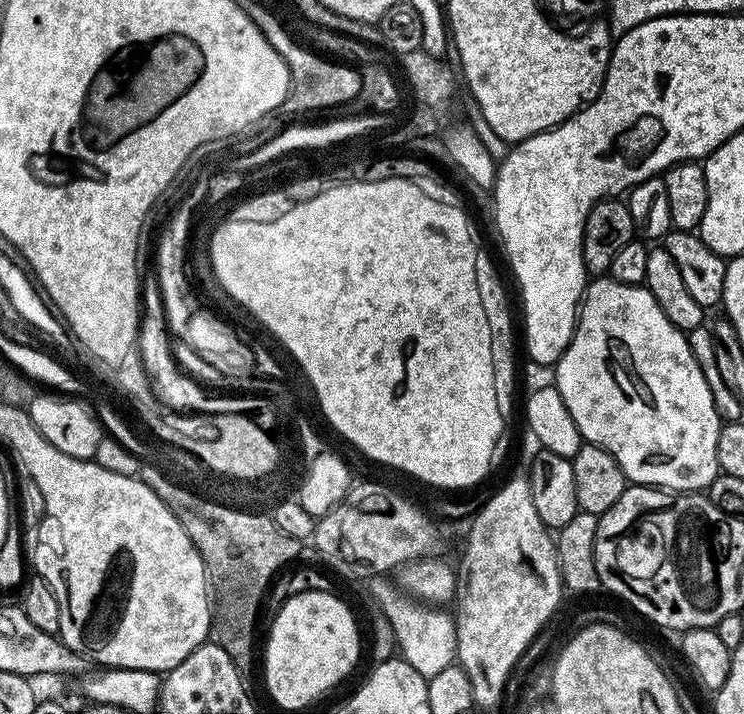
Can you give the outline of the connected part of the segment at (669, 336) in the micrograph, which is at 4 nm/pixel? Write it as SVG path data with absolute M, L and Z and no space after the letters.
M611 278L593 279L584 289L582 303L576 317L576 333L572 336L570 346L554 366L554 372L556 372L554 386L562 394L562 402L566 402L566 410L570 410L570 418L574 418L581 437L587 443L597 444L598 447L608 451L633 485L662 488L677 494L682 492L700 494L714 483L717 476L721 475L718 466L718 434L722 427L722 418L714 406L710 386L706 386L706 378L690 350L687 335L676 328L674 322L670 322L670 318L666 318L666 314L662 314L662 306L658 306L654 294L650 294L648 287L638 284L623 284Z

